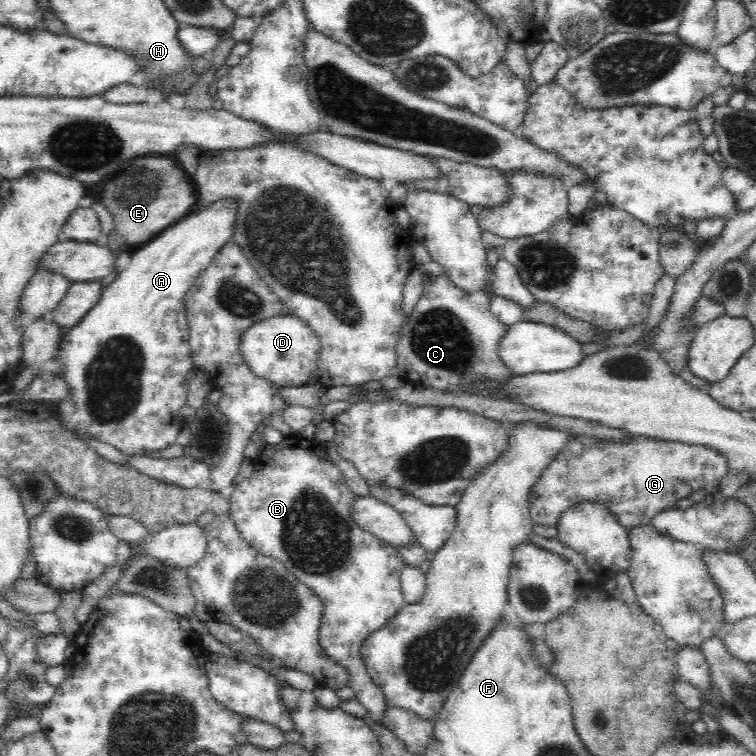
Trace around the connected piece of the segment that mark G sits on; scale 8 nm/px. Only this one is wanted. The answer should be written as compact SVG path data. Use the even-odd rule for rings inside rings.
M577 435L573 439L568 440L563 448L562 454L559 457L556 457L548 466L543 470L538 480L534 483L534 486L530 488L530 494L528 496L528 507L530 507L530 516L533 525L542 524L546 526L556 526L559 521L560 515L563 512L566 512L569 508L572 508L576 504L582 502L599 502L603 504L606 508L613 513L616 517L616 520L624 526L626 529L638 526L638 525L648 525L650 519L657 515L659 512L671 509L676 505L678 500L686 498L696 492L699 488L704 488L707 494L714 493L715 489L718 487L720 480L728 474L728 459L726 456L722 455L722 452L716 451L713 448L708 448L702 445L689 445L675 442L668 442L658 439L652 439L648 437L638 437L634 439L626 439L625 441L608 441L596 439L593 436L588 435Z

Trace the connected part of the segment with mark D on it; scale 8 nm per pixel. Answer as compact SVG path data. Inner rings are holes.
M278 315L260 320L242 332L240 352L244 363L257 378L268 380L279 387L301 387L318 370L318 335L296 315Z

